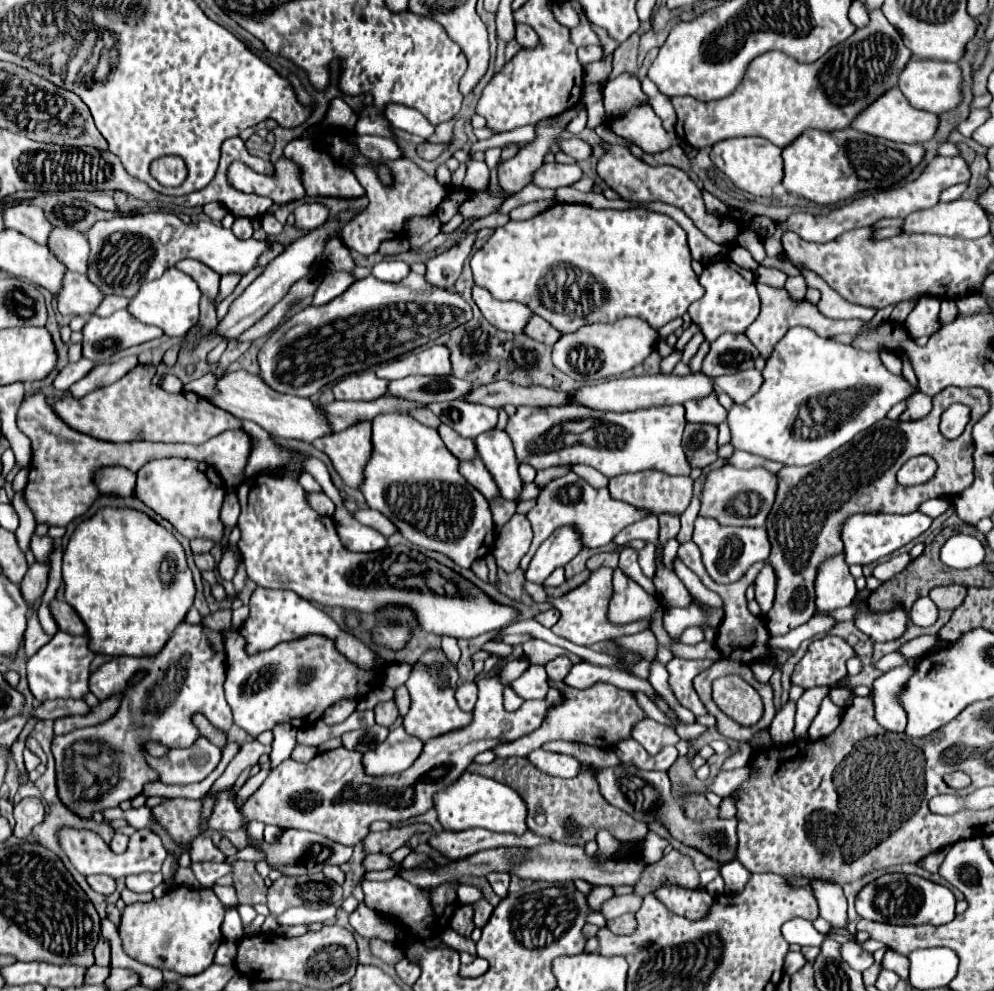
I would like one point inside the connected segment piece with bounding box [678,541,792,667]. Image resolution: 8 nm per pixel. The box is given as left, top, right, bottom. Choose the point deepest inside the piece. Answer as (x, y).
(744, 637)

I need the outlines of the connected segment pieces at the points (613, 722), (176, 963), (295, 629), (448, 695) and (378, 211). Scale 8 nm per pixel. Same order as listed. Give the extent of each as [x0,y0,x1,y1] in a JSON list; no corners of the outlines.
[[492,683,644,757],[118,885,224,975],[240,587,376,669],[404,649,472,741],[340,159,446,255]]

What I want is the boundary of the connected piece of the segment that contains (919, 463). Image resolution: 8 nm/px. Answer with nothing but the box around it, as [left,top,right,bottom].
[896,455,936,485]

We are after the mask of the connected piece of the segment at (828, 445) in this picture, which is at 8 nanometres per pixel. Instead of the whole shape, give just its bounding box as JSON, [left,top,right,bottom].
[728,327,914,465]

